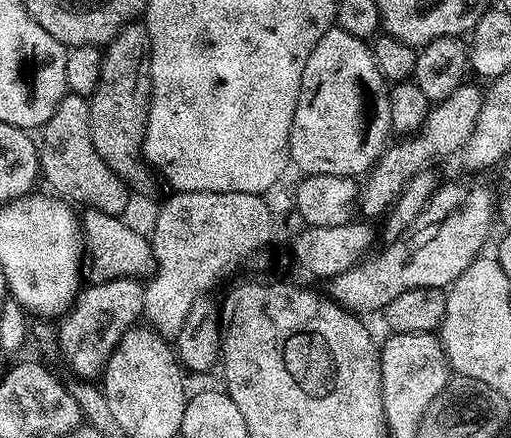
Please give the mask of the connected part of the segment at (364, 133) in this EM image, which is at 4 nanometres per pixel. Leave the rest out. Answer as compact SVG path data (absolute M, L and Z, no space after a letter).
M329 28L324 38L316 42L316 50L312 50L308 66L304 66L300 98L296 102L290 131L290 164L298 167L299 173L311 176L336 174L358 178L369 173L387 147L386 139L392 136L390 90L391 85L376 66L371 45L360 38L352 38L352 34L342 28Z

